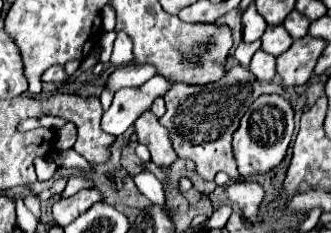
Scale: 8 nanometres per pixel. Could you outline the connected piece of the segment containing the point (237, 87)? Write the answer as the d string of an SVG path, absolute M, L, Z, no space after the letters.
M242 65L232 67L218 83L212 85L196 87L174 83L164 95L166 113L160 117L160 125L168 129L176 155L180 159L190 157L196 163L200 177L210 181L218 171L224 171L230 175L230 179L238 179L240 173L230 147L232 133L238 129L240 117L246 113L246 109L264 93L282 93L282 87L256 81L256 77L252 77L252 73Z

